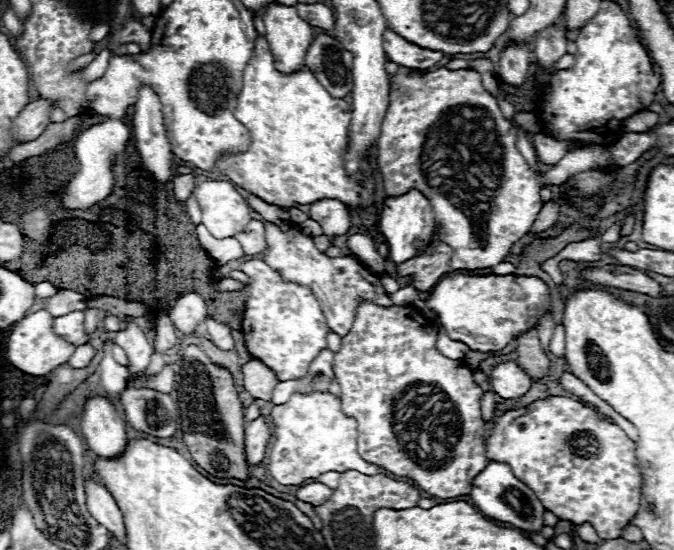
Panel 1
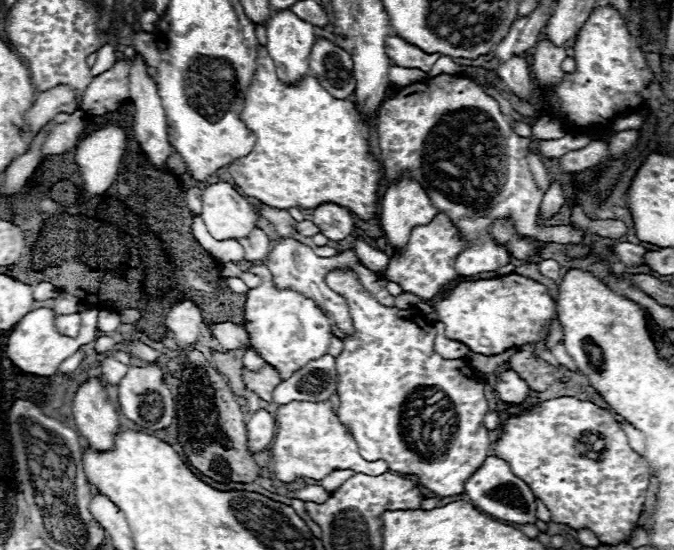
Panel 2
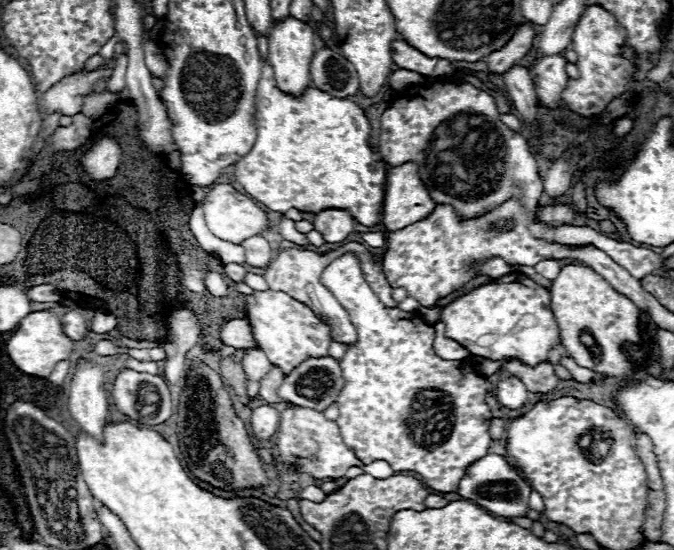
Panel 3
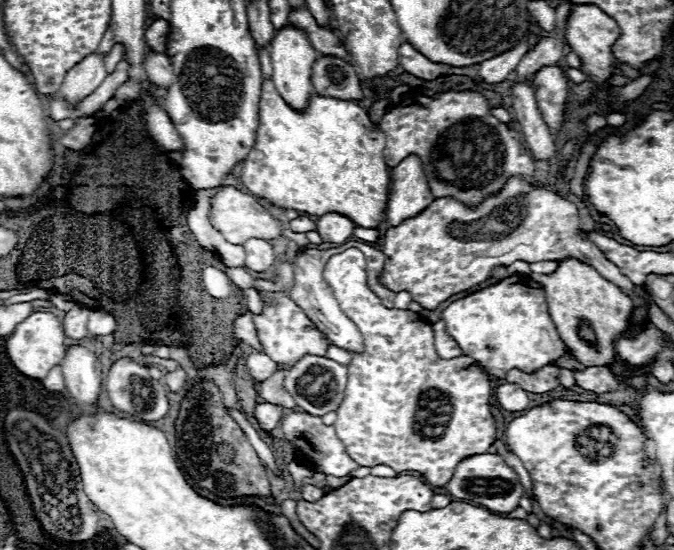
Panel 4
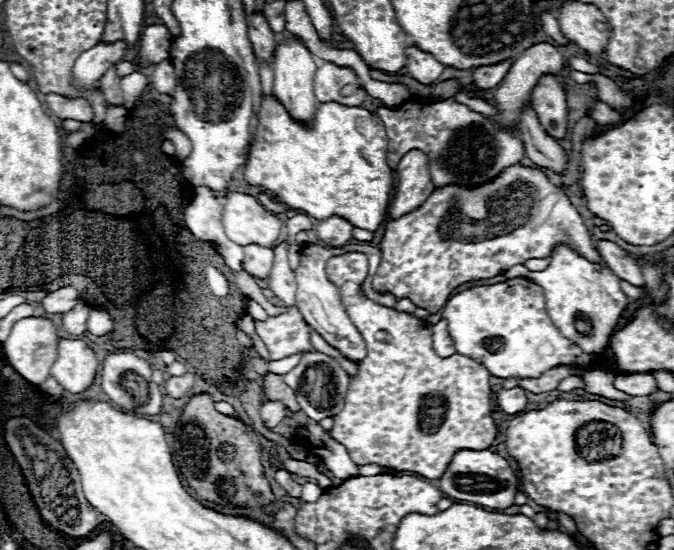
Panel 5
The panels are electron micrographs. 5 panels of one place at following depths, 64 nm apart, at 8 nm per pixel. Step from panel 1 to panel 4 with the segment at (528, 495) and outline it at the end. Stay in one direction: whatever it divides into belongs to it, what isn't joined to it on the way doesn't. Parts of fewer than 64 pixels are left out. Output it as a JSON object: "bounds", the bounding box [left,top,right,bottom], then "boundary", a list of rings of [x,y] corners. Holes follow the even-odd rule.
{"bounds":[444,452,524,514],"boundary":[[[490,452],[462,460],[454,472],[454,478],[444,490],[460,500],[474,502],[496,514],[510,514],[520,506],[520,498],[524,496],[524,486],[520,484],[516,472],[502,460],[502,456]]]}

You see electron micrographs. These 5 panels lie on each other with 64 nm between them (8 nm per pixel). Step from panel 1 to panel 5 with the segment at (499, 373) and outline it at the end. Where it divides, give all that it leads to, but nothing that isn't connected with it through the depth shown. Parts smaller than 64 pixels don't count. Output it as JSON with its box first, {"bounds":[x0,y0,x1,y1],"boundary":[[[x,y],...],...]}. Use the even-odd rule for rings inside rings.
{"bounds":[496,388,528,414],"boundary":[[[502,388],[496,392],[496,402],[506,414],[516,414],[526,408],[528,398],[522,388]]]}

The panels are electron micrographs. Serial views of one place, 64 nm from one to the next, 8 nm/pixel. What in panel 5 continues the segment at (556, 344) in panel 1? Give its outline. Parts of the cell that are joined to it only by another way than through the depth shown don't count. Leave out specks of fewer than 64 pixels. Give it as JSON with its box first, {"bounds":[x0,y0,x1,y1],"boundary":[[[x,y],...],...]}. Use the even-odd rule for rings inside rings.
{"bounds":[582,366,628,400],"boundary":[[[606,366],[586,370],[582,374],[582,378],[586,384],[586,392],[590,392],[590,394],[598,394],[604,398],[614,398],[614,400],[626,400],[628,398],[624,392],[614,388],[614,374]]]}

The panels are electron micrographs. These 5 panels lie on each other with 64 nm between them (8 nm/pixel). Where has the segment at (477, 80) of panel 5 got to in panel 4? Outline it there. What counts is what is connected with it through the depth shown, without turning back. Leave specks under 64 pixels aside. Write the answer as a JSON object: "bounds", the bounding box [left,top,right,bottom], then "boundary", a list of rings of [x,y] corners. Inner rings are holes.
{"bounds":[478,40,528,82],"boundary":[[[520,40],[520,44],[516,44],[516,48],[510,48],[508,52],[494,56],[492,60],[486,60],[484,64],[480,64],[478,72],[486,82],[502,82],[518,66],[518,62],[522,60],[522,56],[526,52],[528,52],[528,42]]]}

